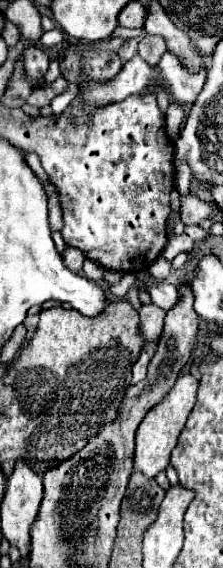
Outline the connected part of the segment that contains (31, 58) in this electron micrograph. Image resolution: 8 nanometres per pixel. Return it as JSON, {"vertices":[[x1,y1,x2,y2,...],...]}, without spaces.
{"vertices":[[35,45,27,47,23,55,25,55,27,75,29,75,31,79,35,79,35,81,41,85,41,83,43,83,43,77,45,77,45,73,47,73,47,69,49,69,49,57,45,55,45,51,43,51,41,47,35,47]]}

